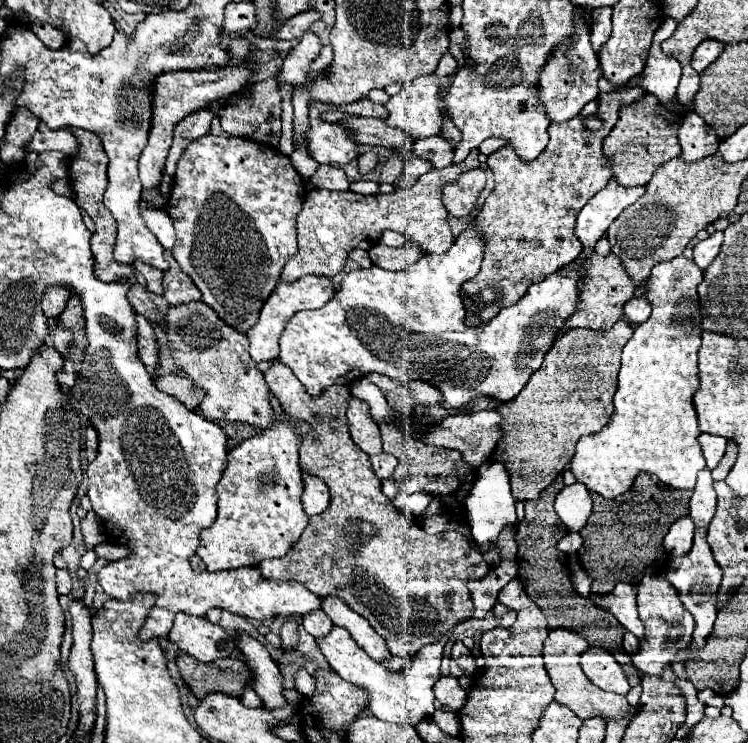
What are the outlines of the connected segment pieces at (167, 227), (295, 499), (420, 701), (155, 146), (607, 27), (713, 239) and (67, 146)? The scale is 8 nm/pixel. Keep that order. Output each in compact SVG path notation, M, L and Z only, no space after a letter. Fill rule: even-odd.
M141 208L141 216L143 216L145 226L157 236L157 240L167 250L171 250L175 244L175 228L169 214L161 208Z
M281 410L273 414L273 424L269 428L243 440L227 454L229 462L223 472L223 478L217 484L219 514L209 528L201 530L199 546L197 546L197 556L205 562L209 572L259 566L259 562L265 558L285 556L287 550L299 540L299 536L303 534L309 522L301 506L303 474L299 466L299 444L303 436L307 436L309 432L311 432L311 424L299 422L297 418L291 418L285 410Z
M333 626L327 636L317 638L317 644L319 644L325 660L329 662L329 666L341 678L345 678L349 684L359 686L367 692L367 706L373 716L377 716L379 720L385 720L385 722L399 724L399 726L417 726L419 720L429 718L435 710L433 708L433 700L435 700L433 684L441 676L439 662L443 658L443 646L445 646L449 634L451 632L447 632L439 642L421 648L417 652L417 660L399 672L389 672L379 662L369 658L367 652L351 640L351 634L345 628Z
M229 66L229 68L219 68L219 70L163 72L161 76L157 76L157 80L153 80L153 90L155 90L153 92L153 120L151 120L151 128L149 128L147 146L145 146L141 160L139 160L139 178L141 178L143 188L159 186L165 158L167 158L167 152L171 148L173 128L177 126L177 122L181 122L187 114L201 110L207 102L241 90L247 84L249 76L251 76L249 68Z
M611 6L593 10L593 26L591 26L591 44L593 50L599 52L611 34Z
M711 234L707 240L701 240L695 248L693 248L693 260L699 268L705 268L717 254L721 248L723 236L721 234Z
M43 122L43 126L37 130L33 139L25 146L25 152L37 152L39 154L47 151L63 152L67 156L75 156L75 152L77 152L77 140L73 138L71 130L67 130L67 128L51 130Z

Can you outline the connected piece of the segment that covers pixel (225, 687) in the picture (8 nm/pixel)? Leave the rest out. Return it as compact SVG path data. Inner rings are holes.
M179 654L177 666L185 684L199 700L211 692L229 692L229 696L241 696L243 688L251 682L245 662L231 656L205 664L189 654Z

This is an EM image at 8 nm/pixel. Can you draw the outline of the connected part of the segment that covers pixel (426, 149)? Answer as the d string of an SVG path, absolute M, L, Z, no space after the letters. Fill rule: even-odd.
M427 136L425 140L415 140L413 152L425 160L431 160L435 168L449 166L453 162L453 154L455 154L453 146L443 136Z

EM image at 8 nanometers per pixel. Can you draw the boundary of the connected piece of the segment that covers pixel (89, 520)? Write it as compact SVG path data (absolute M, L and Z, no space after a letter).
M89 510L85 514L85 518L81 520L81 532L83 532L83 540L85 540L85 548L87 550L93 550L97 544L103 542L101 520L97 518L97 514L93 510Z

